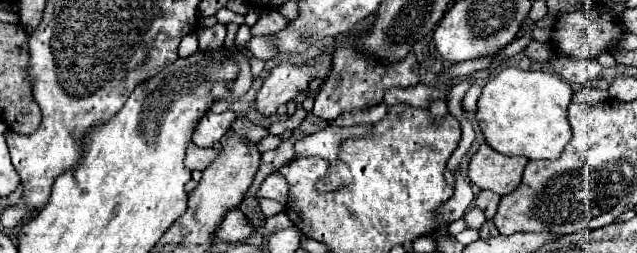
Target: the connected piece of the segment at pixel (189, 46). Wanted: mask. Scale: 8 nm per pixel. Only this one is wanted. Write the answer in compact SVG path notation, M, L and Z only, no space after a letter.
M191 32L184 36L178 48L178 56L186 58L198 50L198 35L196 32Z

